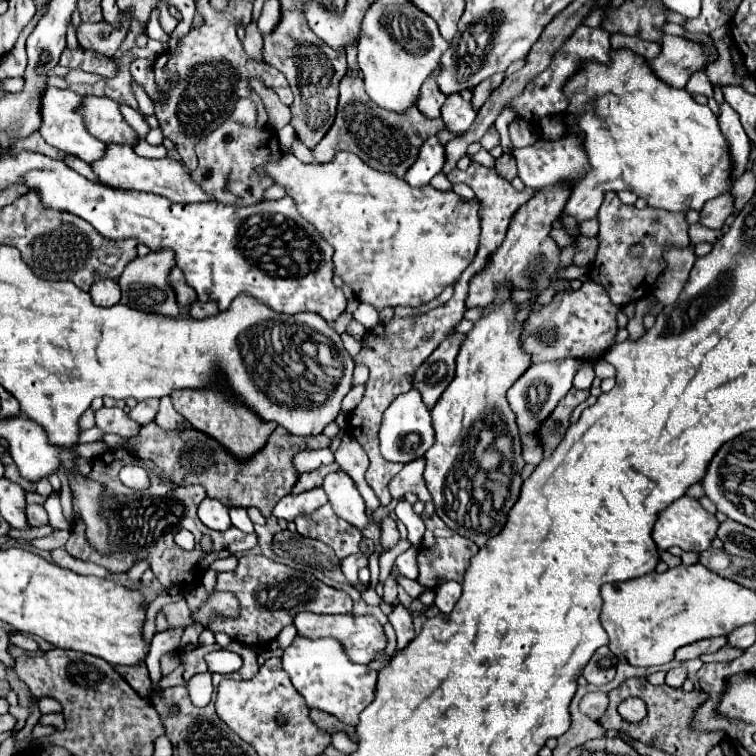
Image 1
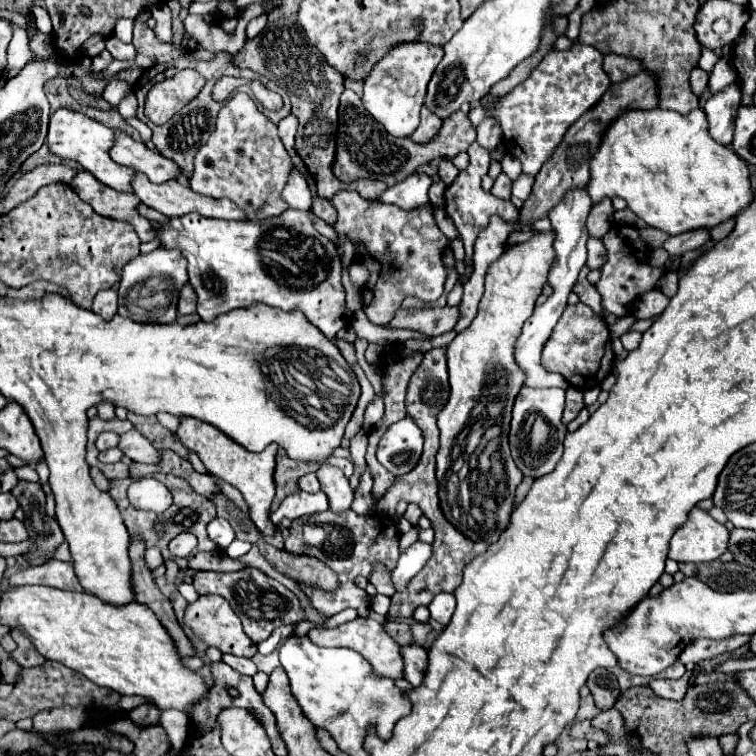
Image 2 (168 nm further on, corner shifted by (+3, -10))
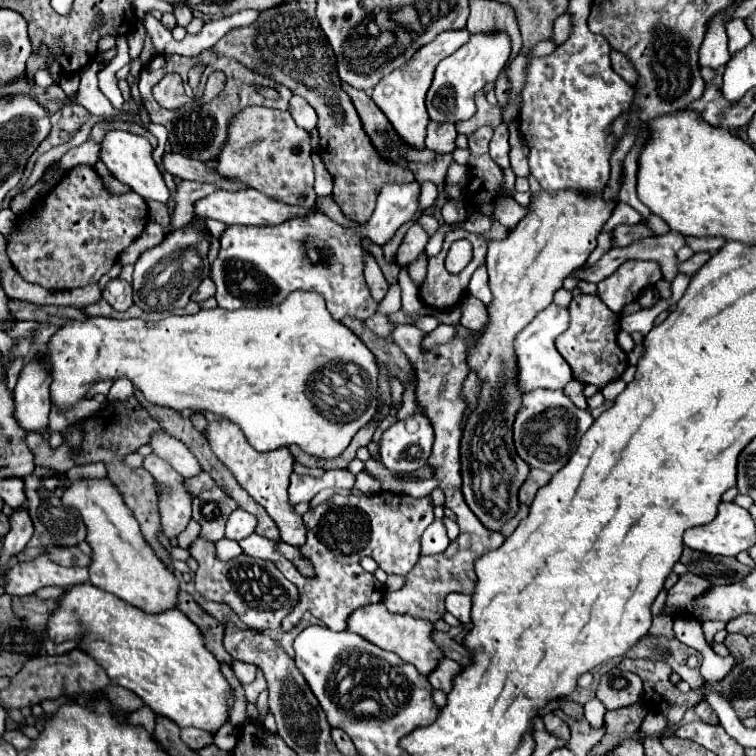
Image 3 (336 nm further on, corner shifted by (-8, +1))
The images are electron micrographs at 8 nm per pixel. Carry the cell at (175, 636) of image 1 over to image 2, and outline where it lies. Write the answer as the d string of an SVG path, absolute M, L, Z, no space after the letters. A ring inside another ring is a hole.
M167 709L167 711L161 711L161 725L167 731L171 747L181 749L189 733L189 717L183 711Z

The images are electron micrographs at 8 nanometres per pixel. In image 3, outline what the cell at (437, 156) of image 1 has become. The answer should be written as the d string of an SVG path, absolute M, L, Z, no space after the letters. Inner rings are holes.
M386 184L378 196L376 210L372 218L366 224L360 224L358 228L348 228L332 222L328 216L324 216L320 210L314 212L310 218L290 220L288 224L272 226L272 228L240 228L240 226L228 226L228 230L220 238L220 254L212 264L212 280L216 284L216 302L220 308L236 310L242 306L248 308L260 308L260 306L276 306L288 298L294 290L314 290L324 296L326 306L330 314L336 320L342 320L344 316L354 316L358 320L366 320L376 314L378 302L372 298L370 288L364 280L364 254L366 248L362 242L368 238L372 244L384 246L396 230L410 222L418 210L418 196L420 196L420 184Z

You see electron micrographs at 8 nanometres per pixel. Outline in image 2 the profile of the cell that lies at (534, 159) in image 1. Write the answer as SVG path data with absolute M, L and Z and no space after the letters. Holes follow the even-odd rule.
M521 173L521 175L517 177L517 181L513 181L513 195L519 197L521 201L525 201L525 199L529 197L531 189L533 189L533 181L535 181L533 175L525 175L525 173Z

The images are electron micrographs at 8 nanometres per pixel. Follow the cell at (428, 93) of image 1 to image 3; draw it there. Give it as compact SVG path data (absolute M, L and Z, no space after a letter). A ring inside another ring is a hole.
M428 124L426 148L436 154L452 154L456 148L456 128L452 124Z

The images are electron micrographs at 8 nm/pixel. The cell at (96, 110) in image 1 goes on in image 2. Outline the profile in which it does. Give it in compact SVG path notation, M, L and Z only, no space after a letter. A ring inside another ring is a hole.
M115 129L113 133L115 139L113 139L113 147L109 149L109 155L115 163L145 173L153 183L175 179L181 173L181 169L173 161L165 159L157 151L147 149L141 141L135 141L125 131Z

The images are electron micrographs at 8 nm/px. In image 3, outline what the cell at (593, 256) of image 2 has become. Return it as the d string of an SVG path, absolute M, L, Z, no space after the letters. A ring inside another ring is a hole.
M640 222L640 224L634 224L634 226L620 224L620 226L614 228L614 246L628 246L630 242L642 240L646 236L654 236L654 232L648 228L646 222Z

